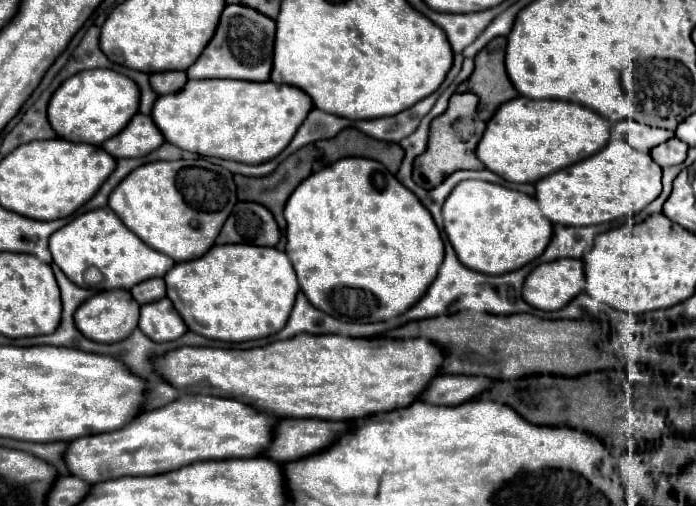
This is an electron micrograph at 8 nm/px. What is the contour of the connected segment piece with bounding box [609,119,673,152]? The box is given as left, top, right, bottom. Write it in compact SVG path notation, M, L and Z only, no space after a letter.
M624 119L611 124L609 140L625 140L627 144L631 144L631 148L649 152L655 144L661 144L663 140L669 140L671 136L673 134L663 128L651 128L641 122Z

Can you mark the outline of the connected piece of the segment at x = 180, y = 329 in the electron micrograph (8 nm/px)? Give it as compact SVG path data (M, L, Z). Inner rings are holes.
M163 298L141 306L139 330L153 342L171 342L187 332L181 316L175 312L171 300Z

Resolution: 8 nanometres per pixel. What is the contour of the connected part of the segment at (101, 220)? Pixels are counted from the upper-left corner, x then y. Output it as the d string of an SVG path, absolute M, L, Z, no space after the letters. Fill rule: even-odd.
M107 206L79 214L67 226L59 228L59 232L49 238L49 250L53 254L53 262L67 274L69 280L73 280L77 286L101 286L101 290L129 290L139 284L139 280L165 276L165 272L175 264L169 256L143 244ZM101 274L103 280L100 282Z

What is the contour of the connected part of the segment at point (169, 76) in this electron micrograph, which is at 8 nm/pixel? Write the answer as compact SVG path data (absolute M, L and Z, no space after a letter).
M181 70L151 74L151 88L153 88L159 96L171 94L171 92L179 92L179 88L183 88L185 82L187 82L187 74L181 72Z

